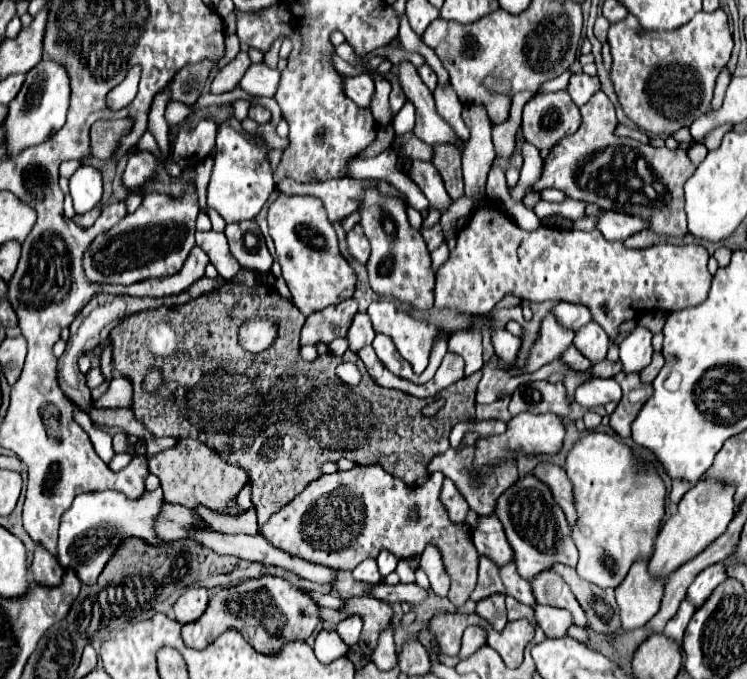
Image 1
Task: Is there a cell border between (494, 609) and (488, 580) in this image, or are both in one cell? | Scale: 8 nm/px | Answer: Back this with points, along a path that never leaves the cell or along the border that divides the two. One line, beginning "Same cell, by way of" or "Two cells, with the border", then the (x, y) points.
Two cells, with the border (477, 603), (481, 600), (484, 600), (485, 598), (489, 598), (489, 596), (493, 597), (494, 595), (506, 595)

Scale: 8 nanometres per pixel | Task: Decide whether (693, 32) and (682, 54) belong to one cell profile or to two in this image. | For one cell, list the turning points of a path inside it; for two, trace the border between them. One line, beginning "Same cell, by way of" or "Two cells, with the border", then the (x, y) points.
Same cell, by way of (697, 47)

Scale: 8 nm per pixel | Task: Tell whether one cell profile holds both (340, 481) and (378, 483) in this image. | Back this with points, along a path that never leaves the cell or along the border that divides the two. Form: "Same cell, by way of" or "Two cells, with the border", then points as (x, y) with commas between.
Same cell, by way of (359, 484)

